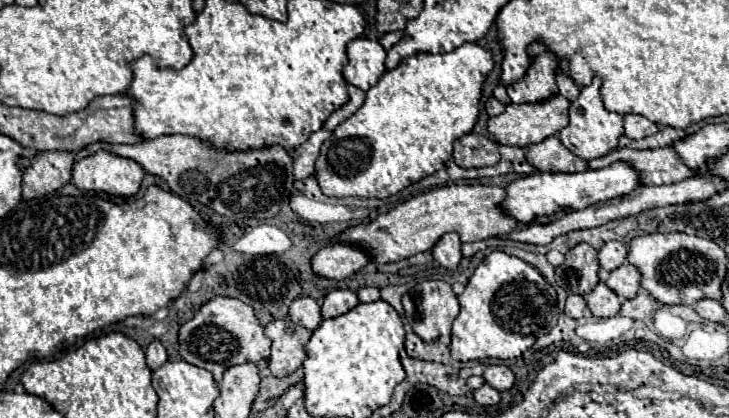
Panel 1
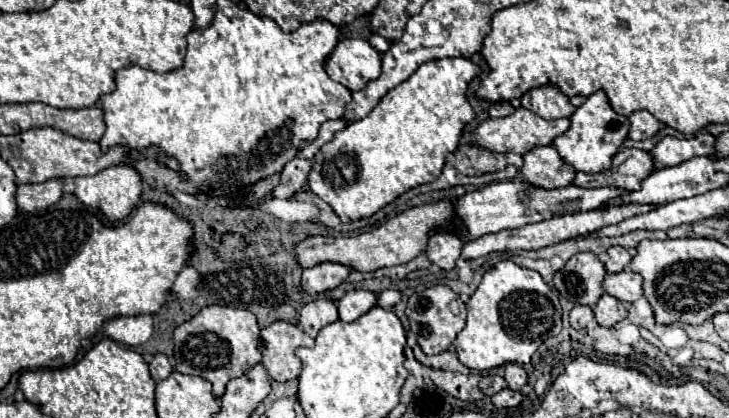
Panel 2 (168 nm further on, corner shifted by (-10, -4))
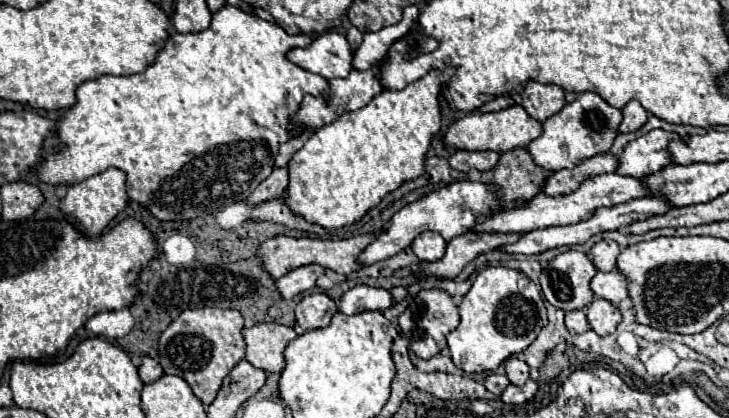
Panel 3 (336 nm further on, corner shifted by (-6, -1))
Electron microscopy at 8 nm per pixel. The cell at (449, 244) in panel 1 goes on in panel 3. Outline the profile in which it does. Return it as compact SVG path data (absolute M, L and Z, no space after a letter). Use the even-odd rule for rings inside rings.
M424 231L410 247L420 261L438 261L446 253L446 241L434 231Z

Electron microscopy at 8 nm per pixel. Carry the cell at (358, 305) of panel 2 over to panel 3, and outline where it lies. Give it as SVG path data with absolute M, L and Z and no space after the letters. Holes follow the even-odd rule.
M358 285L348 289L342 299L340 299L340 313L344 315L354 315L354 313L362 313L362 311L384 311L390 309L394 305L392 293L386 289L376 289L376 287L368 287L368 285Z

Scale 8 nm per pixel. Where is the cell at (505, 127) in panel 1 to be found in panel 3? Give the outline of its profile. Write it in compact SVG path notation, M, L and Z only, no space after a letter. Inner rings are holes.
M520 105L494 111L494 113L470 113L458 121L454 121L442 137L446 149L466 149L466 151L510 151L516 147L528 147L542 133L542 125L532 119Z

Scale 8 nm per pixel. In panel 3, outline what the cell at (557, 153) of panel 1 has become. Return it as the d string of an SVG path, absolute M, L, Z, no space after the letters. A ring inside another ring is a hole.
M520 147L512 149L500 155L496 167L492 169L492 179L490 183L500 189L500 199L502 201L518 201L518 199L530 199L536 193L540 193L542 183L550 171L540 169L530 153Z

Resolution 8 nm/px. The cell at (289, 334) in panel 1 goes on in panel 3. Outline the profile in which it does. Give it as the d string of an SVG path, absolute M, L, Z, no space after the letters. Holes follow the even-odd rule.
M258 323L242 331L246 341L244 359L266 373L280 373L284 369L284 347L298 337L292 327L280 323Z

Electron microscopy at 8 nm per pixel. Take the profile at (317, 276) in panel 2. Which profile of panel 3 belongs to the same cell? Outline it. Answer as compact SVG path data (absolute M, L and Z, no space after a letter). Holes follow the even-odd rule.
M304 265L298 267L290 273L286 273L284 277L276 279L276 291L278 295L282 295L282 299L292 299L294 295L308 291L316 285L316 279L324 273L324 269L320 265Z

